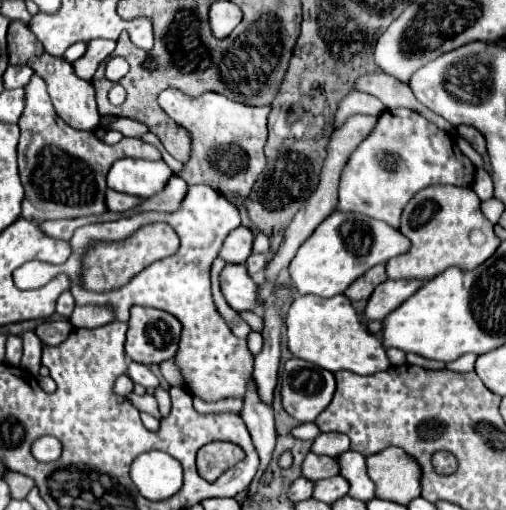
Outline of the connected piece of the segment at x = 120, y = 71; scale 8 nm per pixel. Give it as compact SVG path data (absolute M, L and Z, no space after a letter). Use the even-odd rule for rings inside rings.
M112 57L106 62L105 77L112 82L119 82L130 70L128 63L123 63L122 57Z

